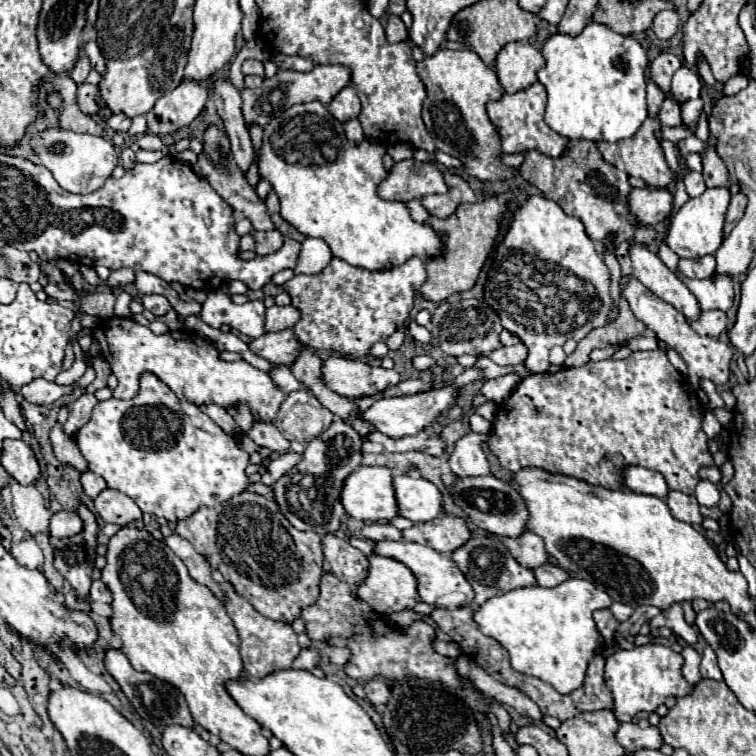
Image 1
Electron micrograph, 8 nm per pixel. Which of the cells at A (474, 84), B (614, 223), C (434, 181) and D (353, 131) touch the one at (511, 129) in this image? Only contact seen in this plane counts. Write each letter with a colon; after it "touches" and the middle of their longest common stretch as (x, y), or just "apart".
A: touches (491, 121)
B: touches (548, 154)
C: apart
D: apart

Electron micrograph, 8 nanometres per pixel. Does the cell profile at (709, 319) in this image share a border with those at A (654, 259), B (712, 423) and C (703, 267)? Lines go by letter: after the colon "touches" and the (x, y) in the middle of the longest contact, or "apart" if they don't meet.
A: touches (695, 316)
B: apart
C: apart

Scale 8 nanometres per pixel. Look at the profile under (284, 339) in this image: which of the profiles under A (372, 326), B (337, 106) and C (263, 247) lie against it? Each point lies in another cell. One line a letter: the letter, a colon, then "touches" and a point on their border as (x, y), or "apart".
A: touches (297, 337)
B: apart
C: apart

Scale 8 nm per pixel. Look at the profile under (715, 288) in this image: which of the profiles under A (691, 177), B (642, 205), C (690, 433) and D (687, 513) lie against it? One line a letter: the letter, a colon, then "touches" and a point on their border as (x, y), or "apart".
A: apart
B: apart
C: apart
D: apart

